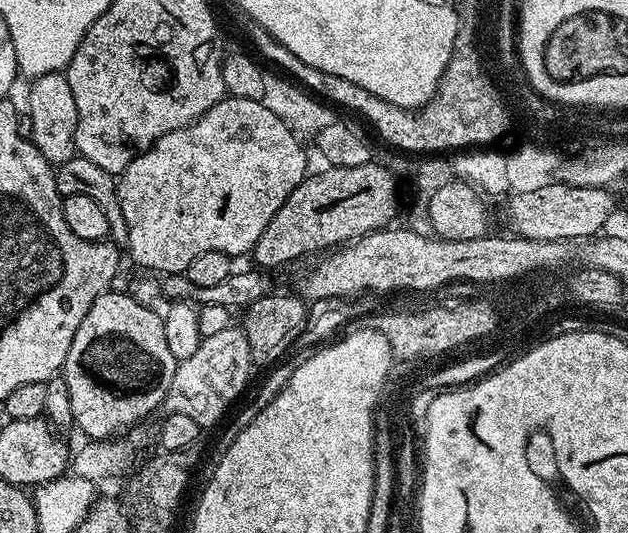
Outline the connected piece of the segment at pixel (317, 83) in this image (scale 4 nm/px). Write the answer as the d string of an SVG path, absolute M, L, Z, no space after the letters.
M253 21L247 22L246 35L254 42L254 47L263 55L266 59L271 59L275 63L275 68L281 69L291 80L297 81L303 88L306 88L309 83L314 83L314 86L310 89L318 87L313 94L321 97L323 100L333 103L336 99L342 99L342 109L349 111L359 111L368 122L374 126L374 131L383 139L382 143L387 148L393 149L399 153L417 153L419 151L422 157L429 156L431 153L458 153L463 149L470 149L478 147L478 145L484 139L492 139L495 135L498 135L499 131L502 131L503 126L503 112L502 107L499 106L498 96L493 95L493 91L490 89L490 82L486 83L486 79L483 79L483 74L487 68L482 64L480 55L479 44L475 44L470 47L470 31L462 31L462 39L456 39L454 42L454 52L452 57L448 61L446 66L446 74L443 78L442 84L438 87L438 92L430 99L430 102L424 107L417 109L407 109L405 107L397 107L392 105L388 101L384 101L380 97L376 97L372 93L368 93L368 89L358 91L360 85L350 87L352 81L340 80L338 83L334 83L333 79L326 79L328 73L323 75L314 75L314 67L312 65L304 65L304 61L300 61L300 57L296 57L296 53L291 51L282 51L284 45L280 47L274 47L273 43L270 43L273 38L267 33L259 23Z

